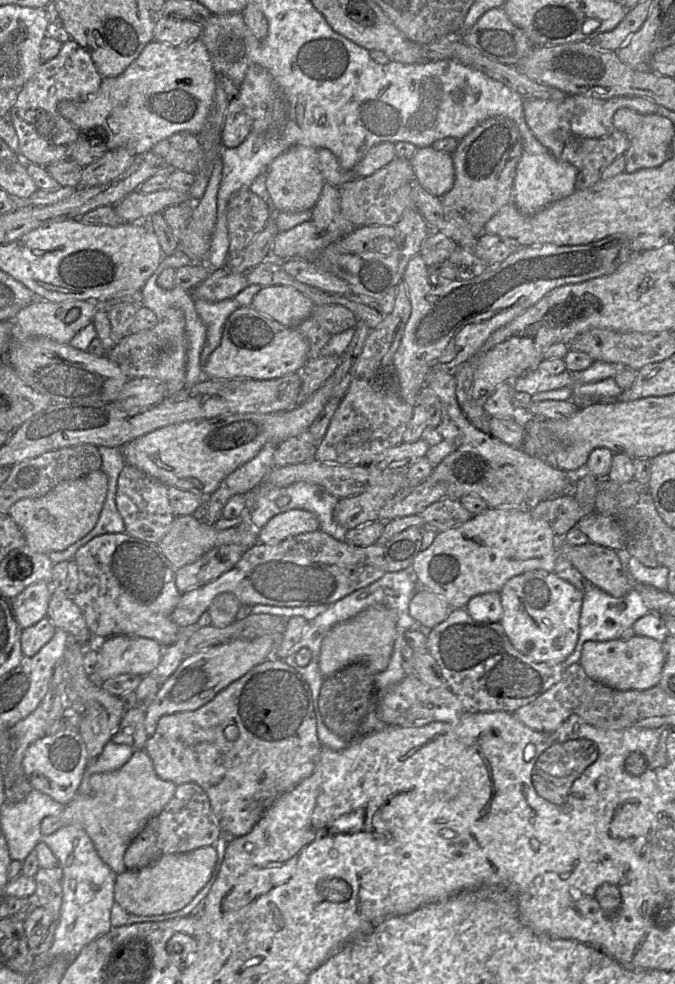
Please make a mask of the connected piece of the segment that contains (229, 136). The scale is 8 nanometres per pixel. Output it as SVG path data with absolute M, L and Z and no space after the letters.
M237 97L230 100L221 132L223 147L236 148L251 133L251 122Z

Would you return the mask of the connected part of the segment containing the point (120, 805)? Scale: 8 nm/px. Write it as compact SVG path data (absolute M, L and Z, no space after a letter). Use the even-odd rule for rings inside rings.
M135 750L130 760L121 768L97 773L90 778L84 777L77 794L65 805L64 811L41 821L41 833L49 835L69 825L84 830L102 861L115 874L121 874L127 869L124 854L129 845L148 822L164 810L173 798L176 787L174 783L158 777L145 750Z

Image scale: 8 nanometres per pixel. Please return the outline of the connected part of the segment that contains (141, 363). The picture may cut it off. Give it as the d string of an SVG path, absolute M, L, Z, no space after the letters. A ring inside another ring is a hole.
M171 307L154 327L118 339L107 356L128 378L152 378L163 382L168 397L186 387L186 350L184 313L178 307Z

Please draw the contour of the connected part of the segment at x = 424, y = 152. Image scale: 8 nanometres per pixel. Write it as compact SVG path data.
M417 148L410 159L417 181L431 194L442 197L455 181L453 155L433 148Z

